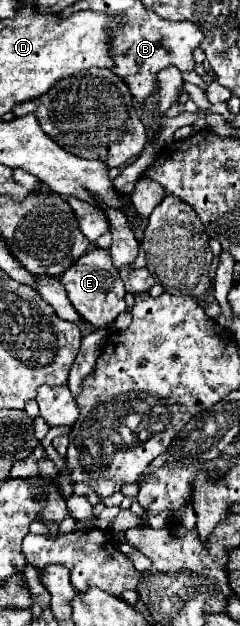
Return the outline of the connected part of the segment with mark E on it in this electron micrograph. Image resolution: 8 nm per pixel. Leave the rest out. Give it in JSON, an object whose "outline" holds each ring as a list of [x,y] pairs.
{"outline":[[[88,249],[72,267],[64,271],[60,281],[66,287],[68,299],[78,315],[96,329],[108,327],[122,311],[126,311],[124,281],[120,279],[118,269],[112,265],[112,257],[106,249]]]}

